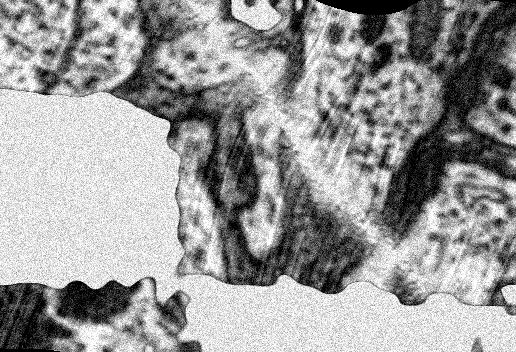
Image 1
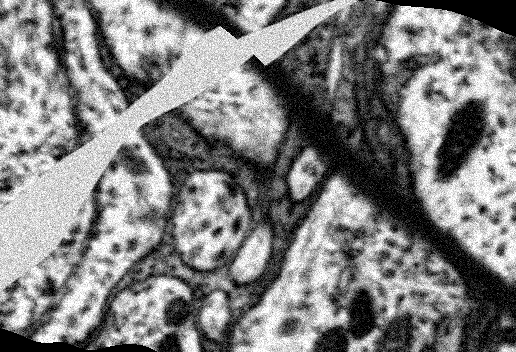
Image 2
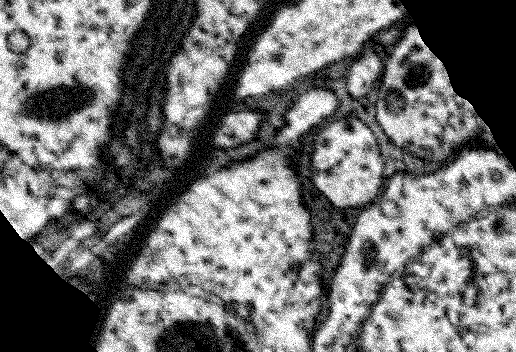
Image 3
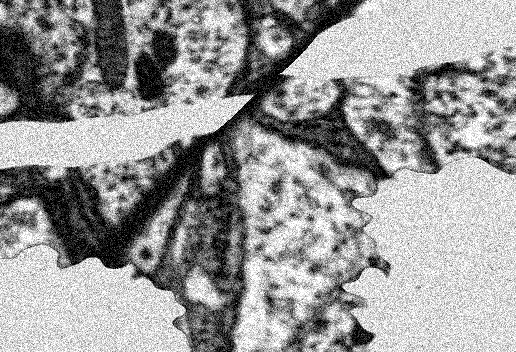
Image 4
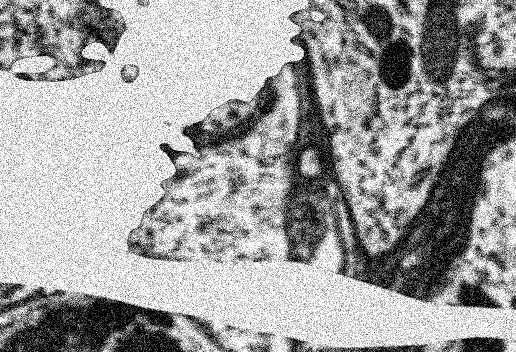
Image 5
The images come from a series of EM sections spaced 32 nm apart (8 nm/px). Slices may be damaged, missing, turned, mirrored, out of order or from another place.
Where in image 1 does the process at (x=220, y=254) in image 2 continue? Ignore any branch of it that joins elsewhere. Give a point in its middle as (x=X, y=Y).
(x=202, y=59)

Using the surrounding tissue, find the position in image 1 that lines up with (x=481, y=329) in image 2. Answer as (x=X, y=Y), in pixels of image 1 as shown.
(x=482, y=75)

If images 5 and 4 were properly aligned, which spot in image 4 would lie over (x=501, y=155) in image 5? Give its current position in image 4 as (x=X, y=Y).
(x=31, y=219)

